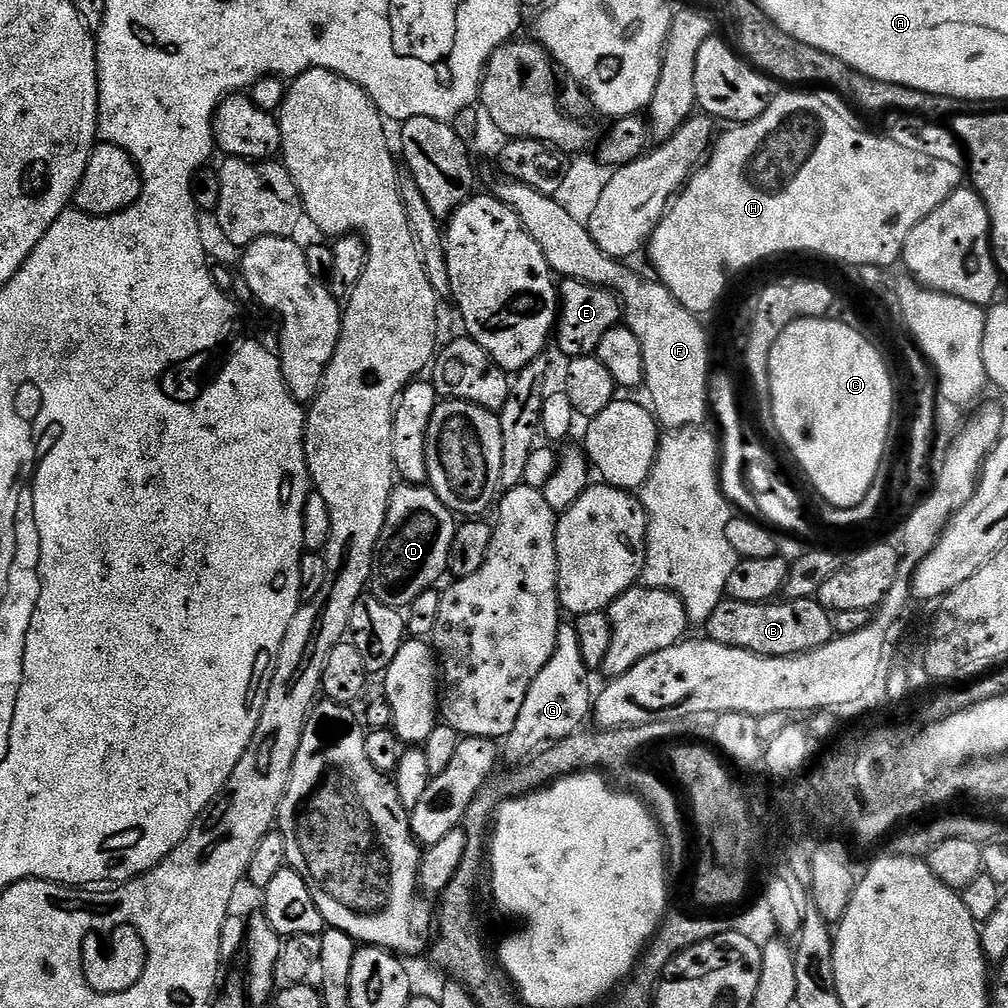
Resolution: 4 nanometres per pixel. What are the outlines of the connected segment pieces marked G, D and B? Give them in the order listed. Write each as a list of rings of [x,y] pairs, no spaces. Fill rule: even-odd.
[[[561,623],[554,654],[550,654],[550,662],[542,666],[538,678],[534,678],[530,690],[526,690],[526,702],[522,702],[514,730],[506,737],[507,759],[509,756],[516,760],[512,762],[527,761],[541,748],[581,731],[585,727],[584,719],[593,715],[592,676],[586,662],[582,662],[582,645],[578,642],[575,623]]]
[[[397,483],[390,494],[386,522],[382,526],[382,534],[378,538],[376,553],[372,559],[370,594],[386,606],[406,610],[412,605],[414,598],[418,598],[418,594],[422,594],[427,588],[437,587],[441,583],[440,575],[448,572],[450,546],[454,542],[457,527],[457,517],[452,509],[447,508],[440,501],[432,487],[423,484]]]
[[[731,598],[721,600],[719,606],[710,614],[706,625],[707,639],[717,640],[722,646],[741,648],[759,656],[797,656],[803,652],[814,650],[818,646],[826,646],[837,635],[837,630],[832,624],[833,613],[820,605],[819,599],[790,600],[781,599],[779,602],[765,602],[751,604],[738,602]]]

